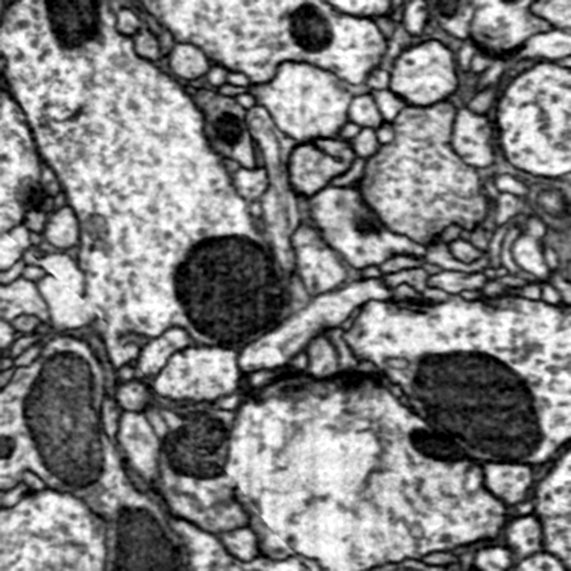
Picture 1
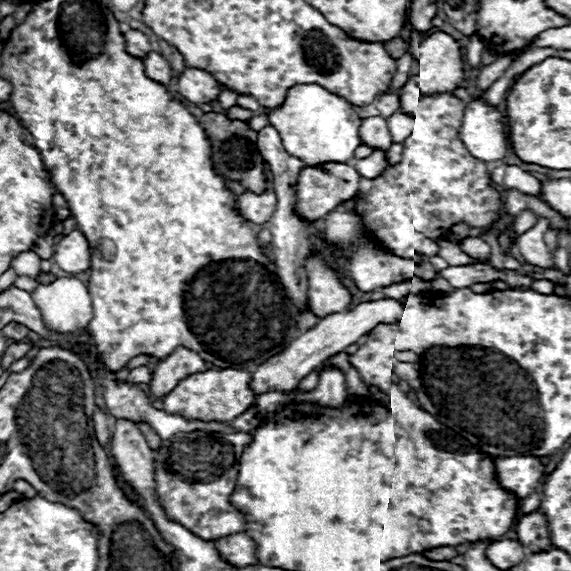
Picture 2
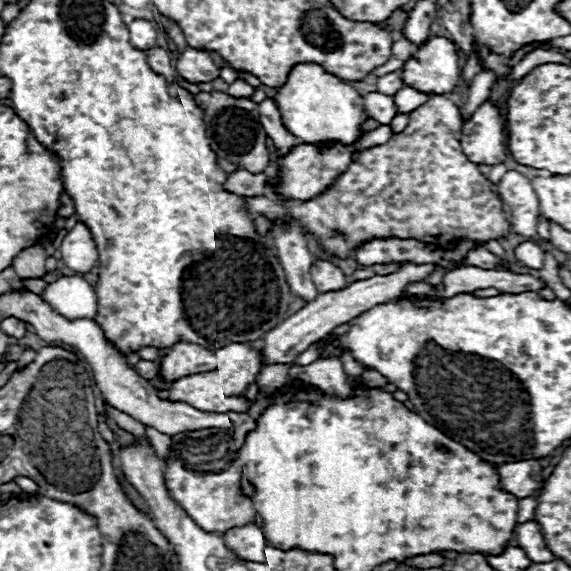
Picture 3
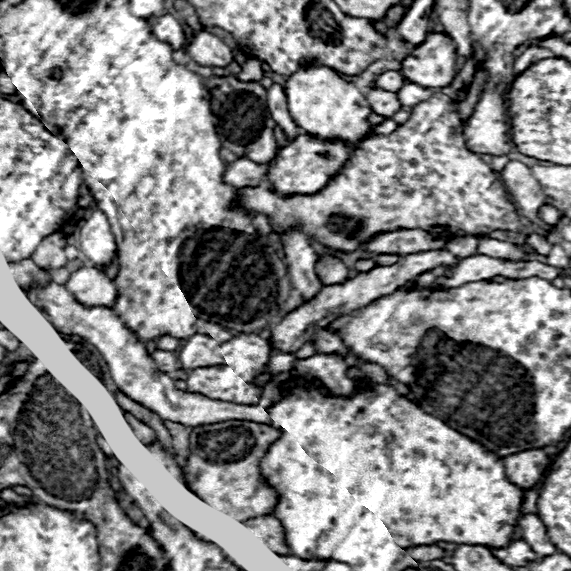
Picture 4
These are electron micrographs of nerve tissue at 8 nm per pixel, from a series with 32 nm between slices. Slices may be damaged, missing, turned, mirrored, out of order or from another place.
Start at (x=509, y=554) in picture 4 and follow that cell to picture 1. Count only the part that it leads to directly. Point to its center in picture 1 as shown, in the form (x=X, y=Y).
(x=491, y=562)

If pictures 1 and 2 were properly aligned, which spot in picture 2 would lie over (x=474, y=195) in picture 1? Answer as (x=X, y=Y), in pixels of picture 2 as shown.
(x=483, y=188)

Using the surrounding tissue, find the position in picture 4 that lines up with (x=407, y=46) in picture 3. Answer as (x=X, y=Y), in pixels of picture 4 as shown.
(x=404, y=44)

